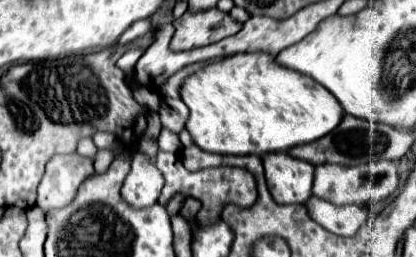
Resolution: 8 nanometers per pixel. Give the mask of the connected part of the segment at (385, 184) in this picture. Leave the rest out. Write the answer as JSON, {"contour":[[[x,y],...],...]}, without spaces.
{"contour":[[[367,163],[367,165],[355,165],[355,167],[341,167],[341,165],[317,165],[315,167],[315,183],[311,193],[319,199],[325,199],[333,205],[371,205],[381,203],[387,199],[399,185],[397,167],[393,163]]]}

